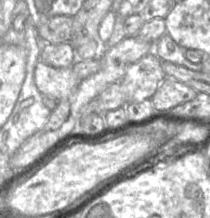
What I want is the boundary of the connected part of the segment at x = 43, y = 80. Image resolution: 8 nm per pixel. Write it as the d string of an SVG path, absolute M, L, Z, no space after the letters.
M42 61L35 67L34 80L43 97L51 97L57 101L68 99L81 82L72 67L54 68Z

